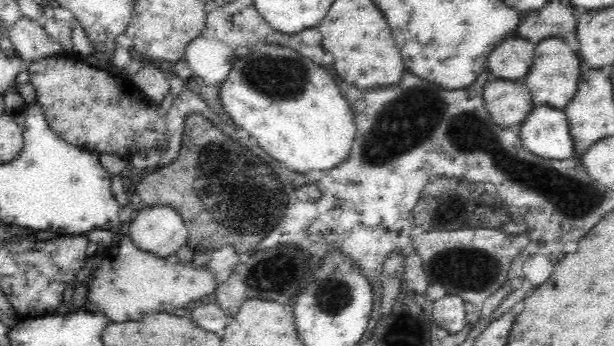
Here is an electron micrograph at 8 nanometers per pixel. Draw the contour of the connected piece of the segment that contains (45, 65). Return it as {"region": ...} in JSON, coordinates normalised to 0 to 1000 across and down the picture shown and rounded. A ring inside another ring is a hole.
{"region":[[[116,153],[80,162],[50,182],[44,202],[60,295],[94,396],[137,436],[184,442],[212,457],[259,416],[272,425],[269,353],[251,303],[213,228],[140,185]]]}

